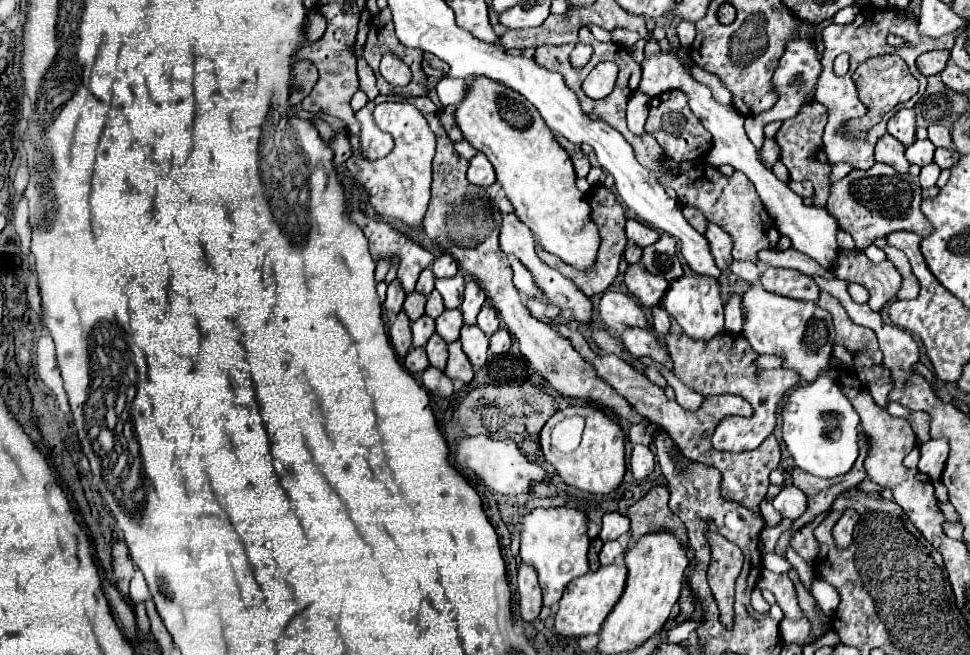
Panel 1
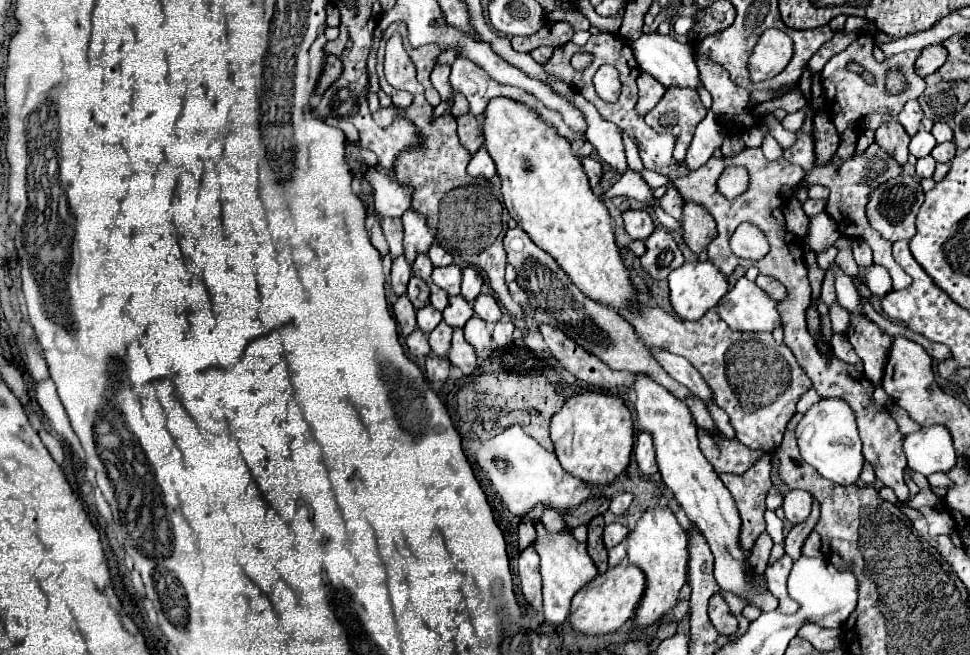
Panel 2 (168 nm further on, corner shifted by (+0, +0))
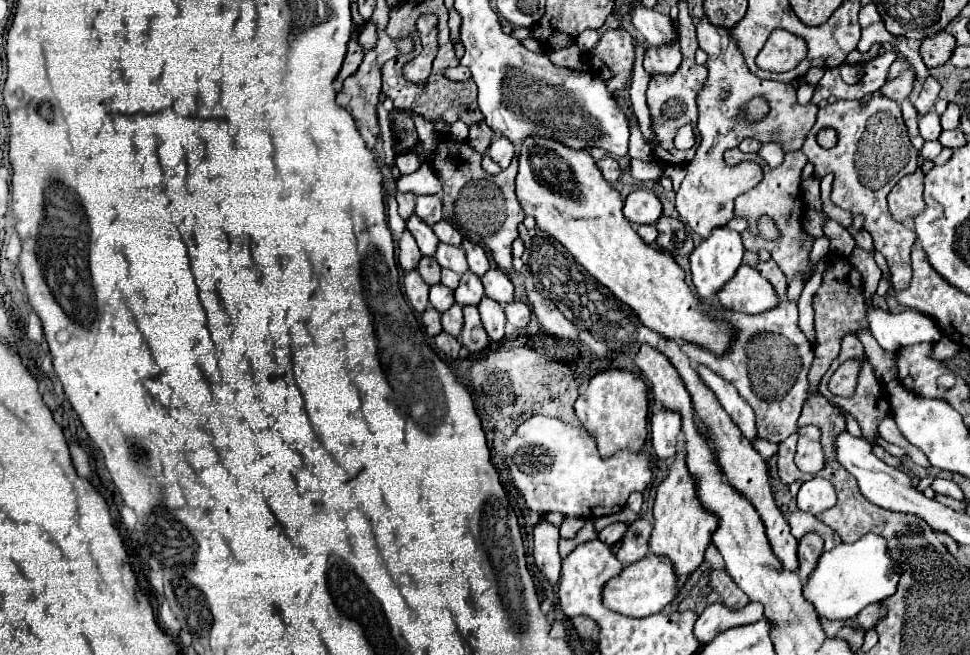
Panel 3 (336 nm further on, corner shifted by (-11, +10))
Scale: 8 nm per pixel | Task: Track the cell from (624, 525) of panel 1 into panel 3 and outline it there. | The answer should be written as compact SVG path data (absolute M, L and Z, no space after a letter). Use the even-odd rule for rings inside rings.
M617 522L617 524L605 526L605 528L597 534L597 538L599 538L601 542L605 542L607 546L615 546L615 544L623 538L623 534L625 534L625 532L627 532L627 524Z

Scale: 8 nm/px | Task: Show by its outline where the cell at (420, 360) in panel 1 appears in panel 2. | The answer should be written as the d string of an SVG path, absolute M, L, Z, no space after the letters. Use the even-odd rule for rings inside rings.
M414 330L408 338L406 338L406 344L408 344L408 352L412 358L420 358L420 356L428 356L430 354L430 346L428 346L428 336L420 330Z

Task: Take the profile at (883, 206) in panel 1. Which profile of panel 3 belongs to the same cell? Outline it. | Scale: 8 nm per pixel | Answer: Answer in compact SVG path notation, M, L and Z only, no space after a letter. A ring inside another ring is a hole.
M915 170L913 174L903 176L889 192L889 210L895 220L907 222L923 212L923 208L923 172Z

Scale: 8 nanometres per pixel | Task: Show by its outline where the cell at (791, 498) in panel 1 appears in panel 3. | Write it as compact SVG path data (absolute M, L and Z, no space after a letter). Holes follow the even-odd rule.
M811 478L807 482L803 482L799 494L797 494L797 506L803 512L809 512L813 516L833 508L837 504L837 494L835 494L835 486L825 480L825 478Z

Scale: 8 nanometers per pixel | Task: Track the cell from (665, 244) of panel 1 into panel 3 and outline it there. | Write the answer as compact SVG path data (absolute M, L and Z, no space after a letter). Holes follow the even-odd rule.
M661 216L657 220L657 246L665 252L671 252L673 256L689 256L695 248L693 244L693 232L689 230L689 226L685 226L685 222L677 220L677 218L669 218L669 216Z

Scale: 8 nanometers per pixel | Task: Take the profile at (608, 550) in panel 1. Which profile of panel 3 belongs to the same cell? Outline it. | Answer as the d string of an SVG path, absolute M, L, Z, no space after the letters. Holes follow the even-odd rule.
M645 518L635 520L629 526L629 530L625 532L623 540L621 540L621 546L619 546L617 554L615 554L617 560L623 562L625 566L629 566L629 564L645 558L647 552L649 552L651 530L653 530L653 526L651 526L649 520L645 520Z

